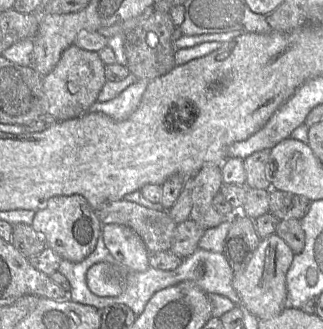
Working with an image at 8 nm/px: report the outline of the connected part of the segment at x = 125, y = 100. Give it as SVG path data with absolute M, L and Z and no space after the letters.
M141 79L128 86L118 96L106 102L96 101L88 112L100 112L116 121L127 119L139 106L150 80Z

